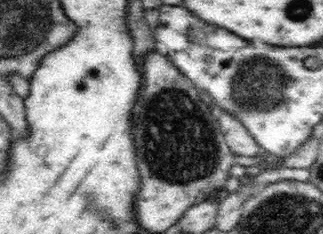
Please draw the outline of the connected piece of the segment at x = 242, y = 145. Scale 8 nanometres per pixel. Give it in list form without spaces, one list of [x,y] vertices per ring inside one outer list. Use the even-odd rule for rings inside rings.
[[[229,113],[220,115],[220,129],[226,137],[226,144],[235,156],[255,157],[261,153],[256,140],[247,132],[239,119]]]

